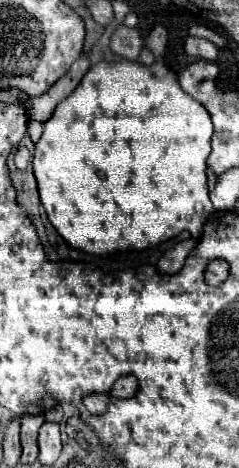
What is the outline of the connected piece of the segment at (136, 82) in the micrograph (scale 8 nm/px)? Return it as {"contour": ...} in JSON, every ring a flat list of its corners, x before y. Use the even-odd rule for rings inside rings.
{"contour":[[130,60,94,64,80,80,78,88,74,88,74,92,66,96,66,100,62,100,58,108,54,108,54,116,46,120,40,140,34,144,32,166,34,166,34,176,38,180,40,200,46,208,48,220,70,246,98,256,106,256,118,250,142,250,142,248,160,244,168,238,174,238,182,230,188,230,192,232,194,238,198,238,202,232,204,220,208,220,208,216,214,212,212,202,208,198,208,186,206,186,206,158,210,154,210,138,212,138,210,114,200,102,196,102,192,96,182,92,176,80,176,74,164,62,154,62,152,66,144,66,140,62,130,62]]}

